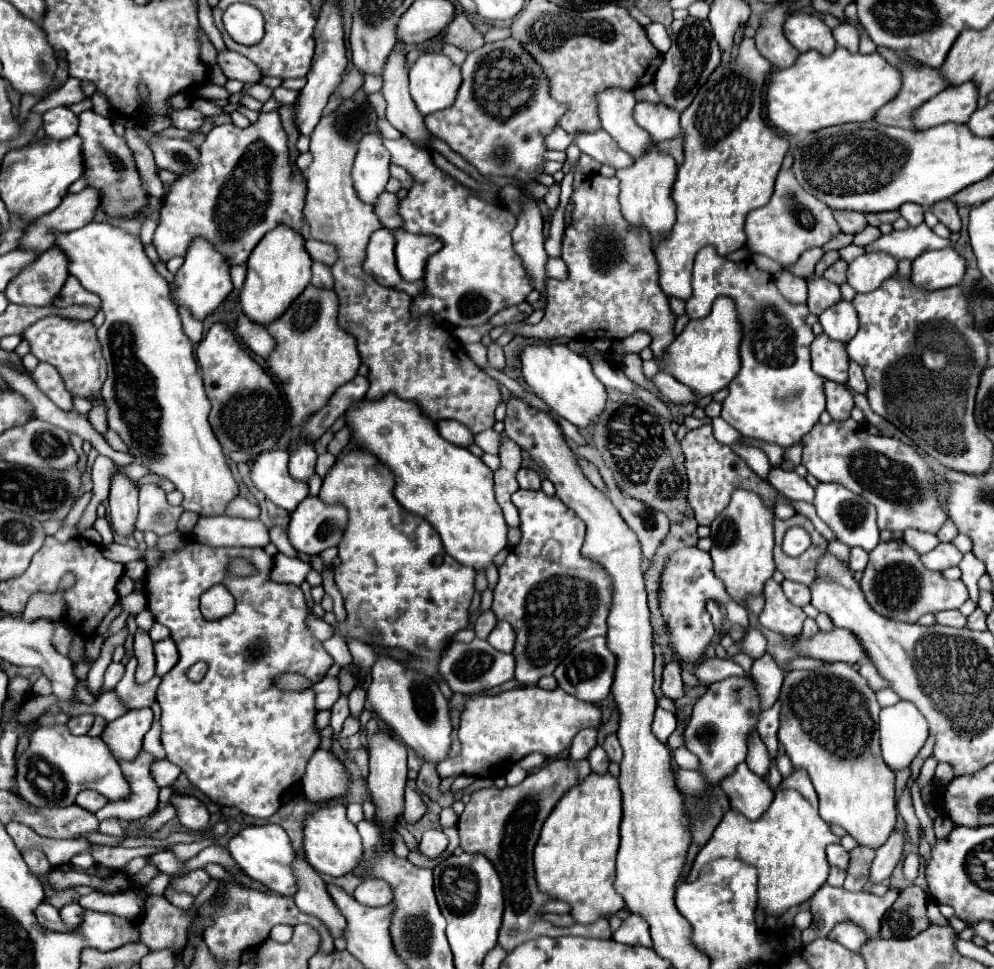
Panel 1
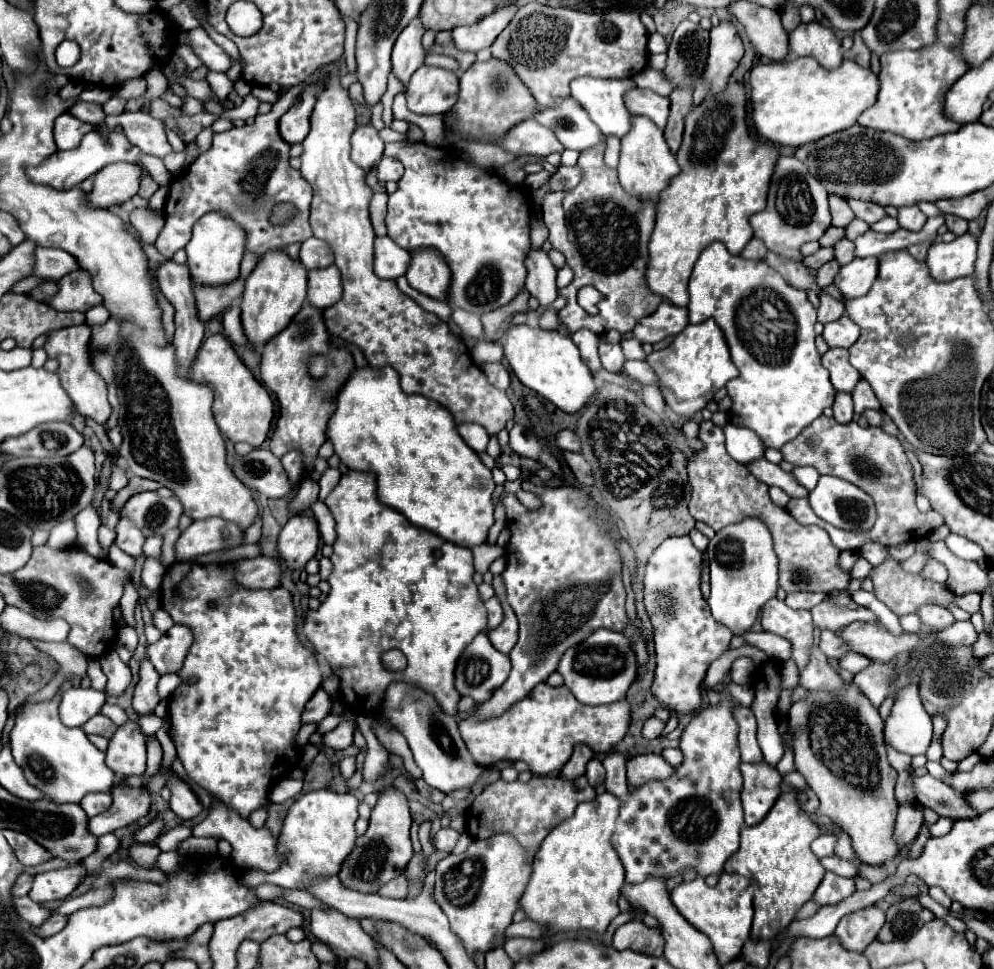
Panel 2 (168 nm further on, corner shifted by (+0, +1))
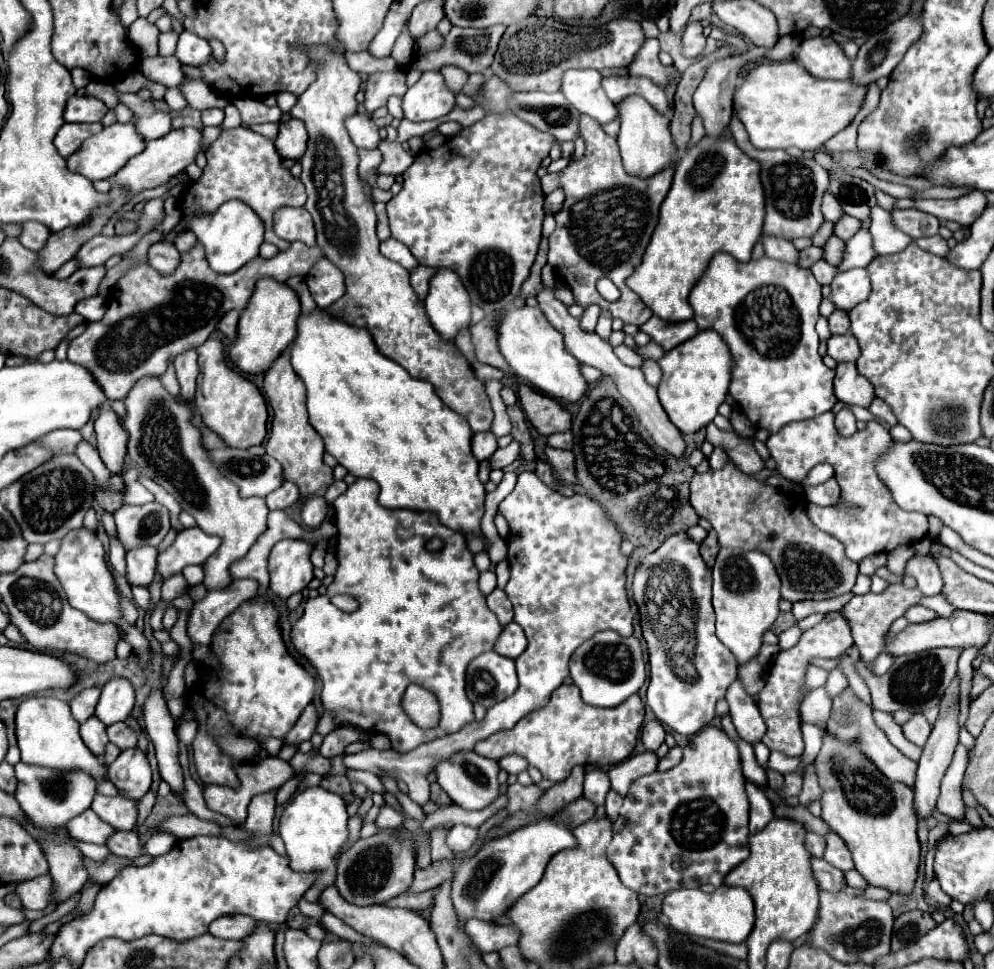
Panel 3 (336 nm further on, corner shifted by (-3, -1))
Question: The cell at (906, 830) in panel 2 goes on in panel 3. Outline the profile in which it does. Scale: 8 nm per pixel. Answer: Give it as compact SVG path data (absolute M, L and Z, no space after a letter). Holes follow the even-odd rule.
M950 711L946 717L938 717L936 725L932 727L932 733L924 745L924 753L918 761L918 777L914 785L914 813L918 819L926 819L932 815L936 809L936 799L938 799L938 787L944 771L948 769L954 749L958 745L958 711Z

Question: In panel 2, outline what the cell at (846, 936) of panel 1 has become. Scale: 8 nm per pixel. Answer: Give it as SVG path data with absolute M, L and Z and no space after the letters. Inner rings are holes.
M873 905L841 919L841 923L835 929L835 937L839 939L841 947L861 953L869 943L877 939L877 933L883 927L883 923L885 923L883 909Z

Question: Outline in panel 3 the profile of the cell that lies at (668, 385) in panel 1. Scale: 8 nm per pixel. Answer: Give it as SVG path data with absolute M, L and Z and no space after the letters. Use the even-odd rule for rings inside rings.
M626 345L614 347L614 353L618 355L618 359L620 359L622 363L626 363L626 365L630 365L630 367L642 367L642 363L644 363L644 359L642 359L636 351L628 349Z

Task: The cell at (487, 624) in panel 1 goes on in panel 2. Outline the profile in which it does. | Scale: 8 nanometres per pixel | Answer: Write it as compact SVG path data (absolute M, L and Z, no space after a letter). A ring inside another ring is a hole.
M491 597L489 601L485 601L485 607L489 611L489 629L495 629L501 621L503 621L503 609L497 597Z

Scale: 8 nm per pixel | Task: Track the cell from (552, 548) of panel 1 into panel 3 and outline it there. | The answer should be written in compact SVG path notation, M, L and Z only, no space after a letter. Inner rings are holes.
M524 471L518 475L514 491L500 503L498 513L502 513L510 525L506 559L512 577L504 591L512 601L514 621L524 629L528 639L526 651L516 657L518 689L510 697L492 705L482 721L472 721L460 731L438 737L408 753L368 749L344 757L348 769L364 769L374 775L402 779L408 785L410 799L418 805L430 799L426 777L432 773L436 761L448 759L456 749L474 749L476 741L512 729L512 725L516 725L526 713L542 707L550 693L568 677L570 655L586 639L604 629L612 629L622 637L634 633L632 609L624 587L628 561L620 551L622 533L608 519L598 501L582 493L564 497L542 483L536 473Z

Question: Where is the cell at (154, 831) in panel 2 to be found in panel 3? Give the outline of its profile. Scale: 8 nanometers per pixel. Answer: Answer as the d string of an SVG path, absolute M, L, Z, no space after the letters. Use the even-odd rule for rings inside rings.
M156 833L156 835L152 835L152 837L146 841L144 849L146 849L148 855L158 857L158 855L168 853L168 851L174 847L174 843L176 843L174 835L170 835L170 833Z

